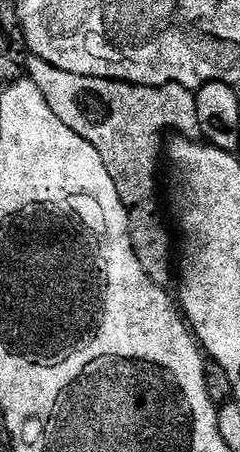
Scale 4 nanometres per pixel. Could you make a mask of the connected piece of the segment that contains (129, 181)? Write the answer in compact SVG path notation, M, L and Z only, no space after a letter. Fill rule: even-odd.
M29 57L26 61L26 69L27 69L27 78L32 81L35 85L39 85L39 93L43 93L43 97L47 97L47 105L51 105L51 113L55 113L55 117L59 117L59 121L63 121L63 125L67 125L67 129L75 129L75 133L79 133L79 137L83 137L83 141L91 141L91 145L95 145L95 149L99 149L99 157L103 157L103 165L107 165L107 173L111 173L111 181L115 181L115 189L119 189L119 197L123 201L123 205L129 211L129 236L131 237L131 245L133 246L133 252L135 253L135 257L139 257L139 265L143 265L143 273L147 273L147 277L151 277L151 281L155 281L156 283L162 285L169 285L169 282L174 282L175 275L169 272L169 246L174 246L175 239L169 236L169 231L165 228L165 223L161 220L161 215L157 212L157 162L160 159L163 159L163 143L161 147L161 138L164 137L168 131L177 131L173 133L180 133L182 136L185 137L193 137L196 136L199 132L199 113L197 112L197 97L196 94L190 88L181 87L178 83L168 83L167 85L163 85L162 87L140 87L139 85L135 85L134 83L126 83L119 79L100 79L99 77L83 77L79 73L67 73L66 71L60 71L59 69L55 69L51 66L47 61L43 61L42 59L36 57Z

